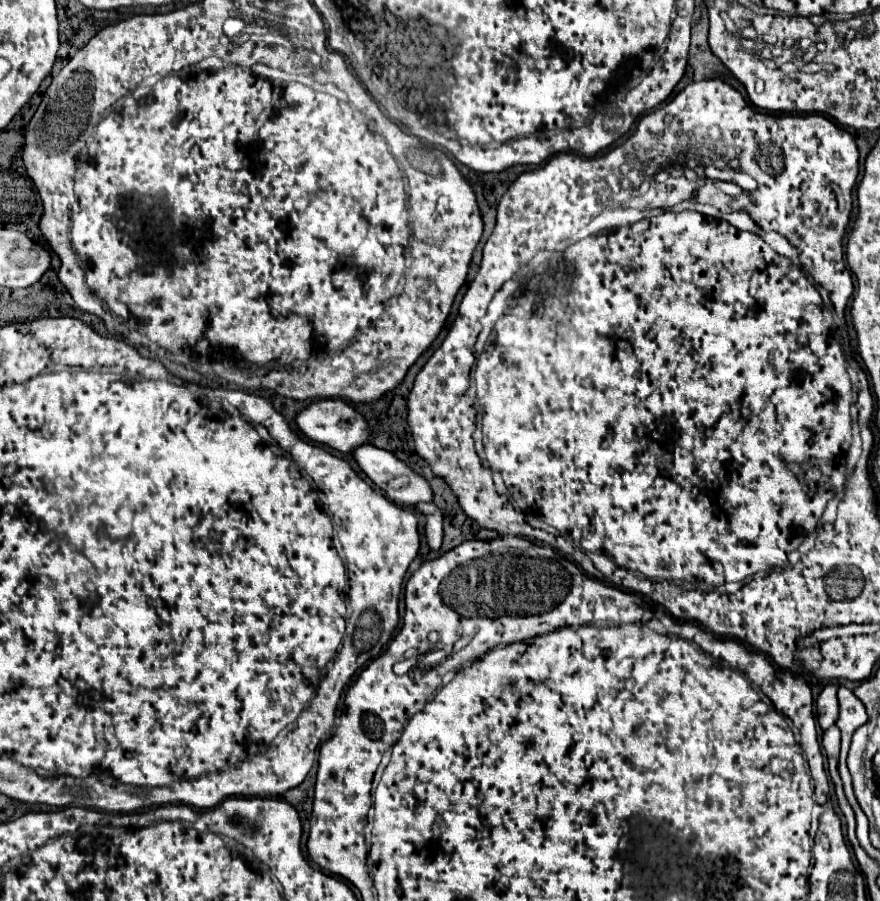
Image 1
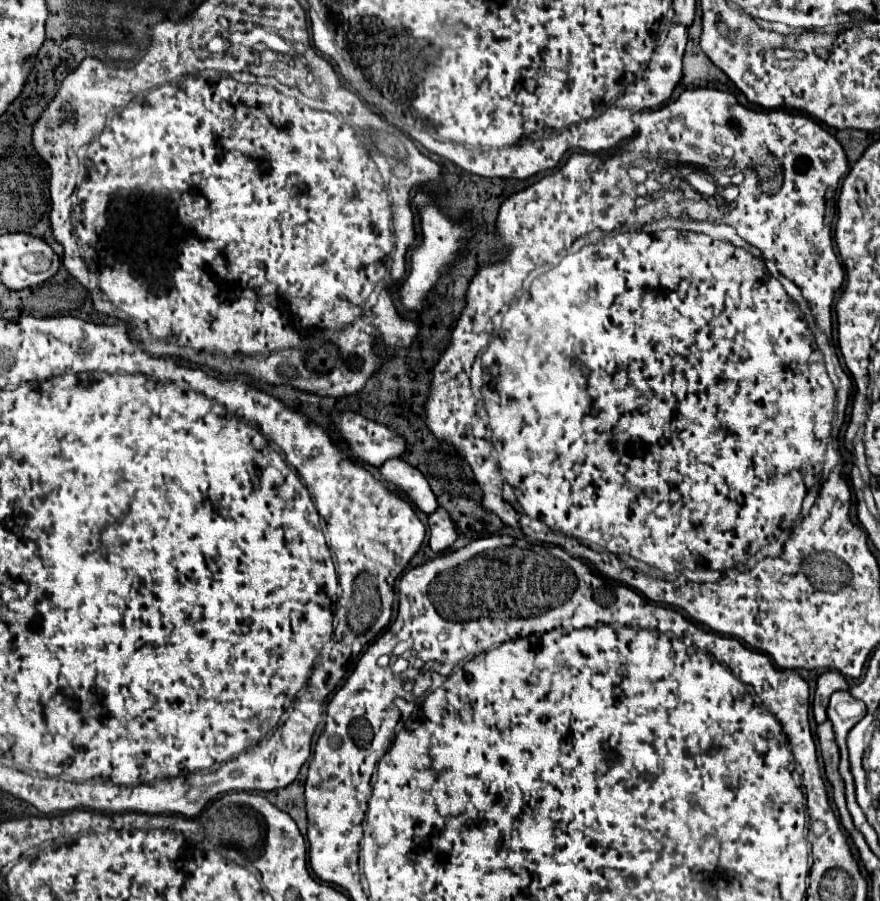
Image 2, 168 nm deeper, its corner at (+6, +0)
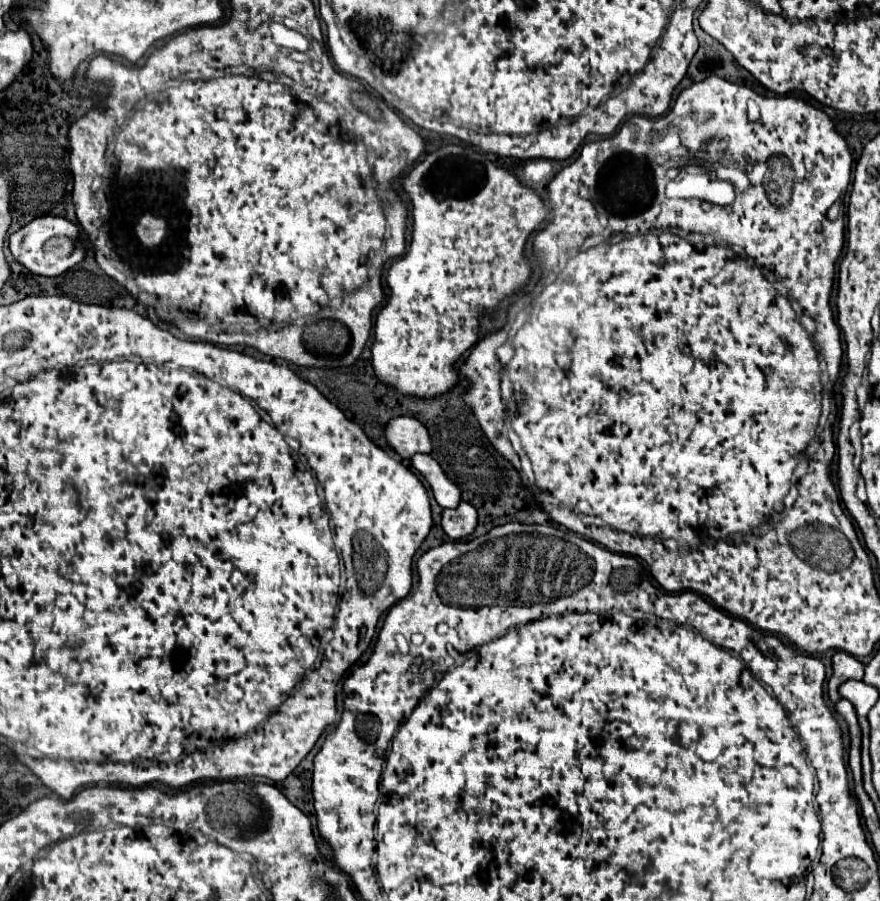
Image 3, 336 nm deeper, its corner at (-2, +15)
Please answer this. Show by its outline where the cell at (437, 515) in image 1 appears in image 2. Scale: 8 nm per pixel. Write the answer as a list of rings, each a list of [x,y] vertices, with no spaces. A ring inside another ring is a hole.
[[[438,508],[434,514],[430,514],[428,524],[430,524],[430,548],[434,552],[442,552],[450,548],[458,538],[456,526],[444,508]]]

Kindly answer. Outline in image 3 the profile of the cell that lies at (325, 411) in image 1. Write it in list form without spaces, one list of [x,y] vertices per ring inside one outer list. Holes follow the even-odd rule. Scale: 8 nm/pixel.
[[[394,417],[384,425],[386,443],[404,459],[416,453],[430,453],[428,429],[414,417]]]

